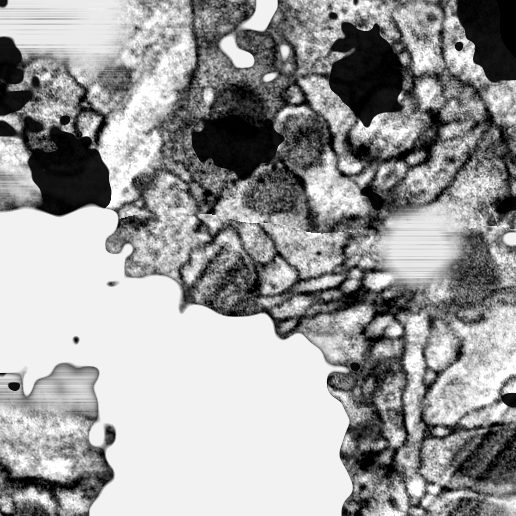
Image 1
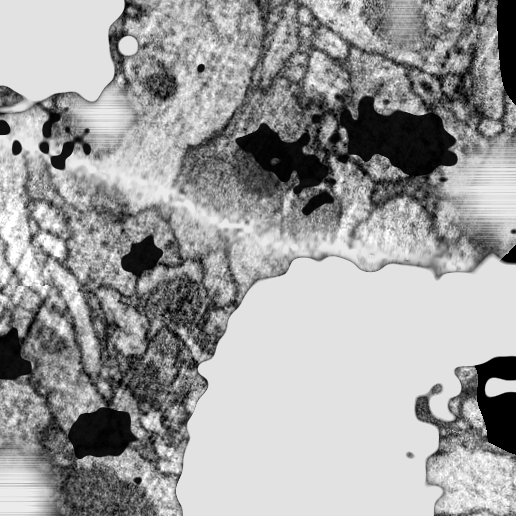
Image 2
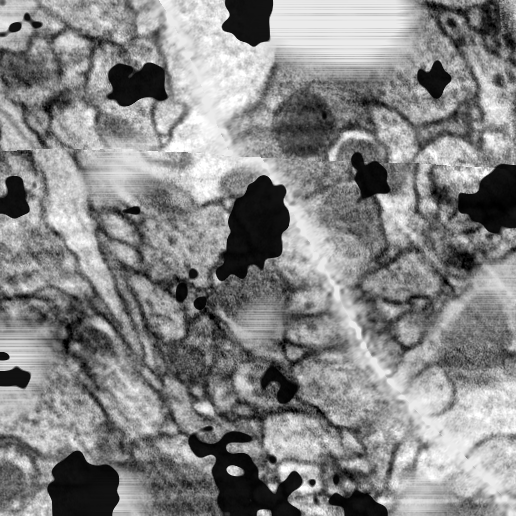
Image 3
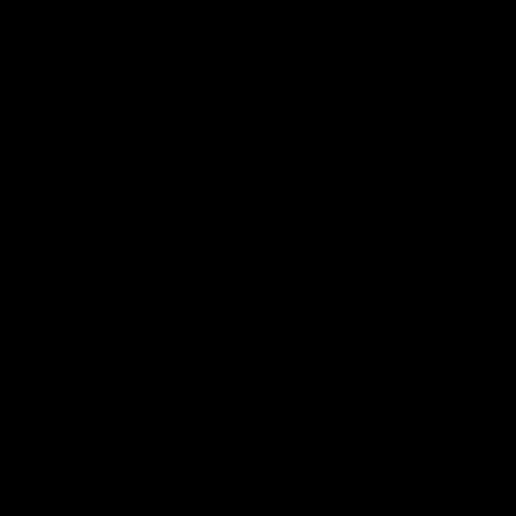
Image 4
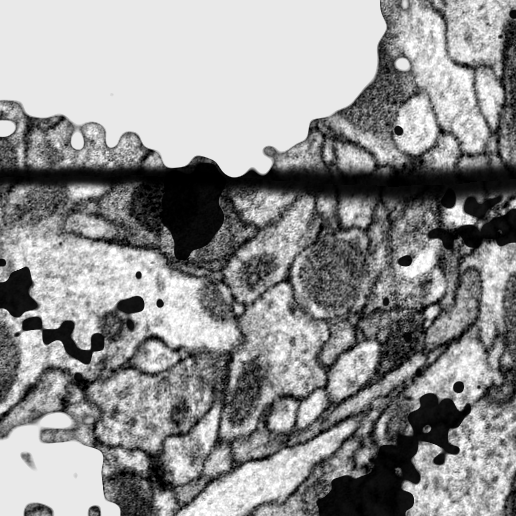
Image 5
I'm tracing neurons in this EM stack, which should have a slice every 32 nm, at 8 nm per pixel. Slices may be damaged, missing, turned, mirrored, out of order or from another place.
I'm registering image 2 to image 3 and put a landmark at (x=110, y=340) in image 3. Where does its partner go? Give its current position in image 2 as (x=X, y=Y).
(x=69, y=344)

